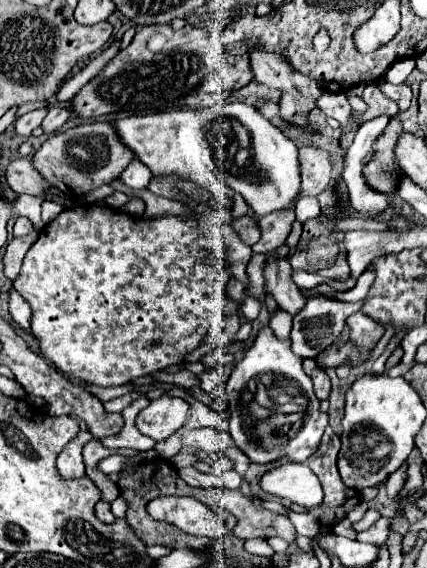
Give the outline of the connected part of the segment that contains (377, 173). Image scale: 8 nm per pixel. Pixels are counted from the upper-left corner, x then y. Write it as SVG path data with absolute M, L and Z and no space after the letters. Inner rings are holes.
M388 123L384 133L378 137L374 145L374 155L366 163L362 175L370 189L380 191L388 197L394 197L398 191L400 177L404 175L402 167L398 165L398 159L394 155L394 147L398 143L398 137L402 135L402 123Z

